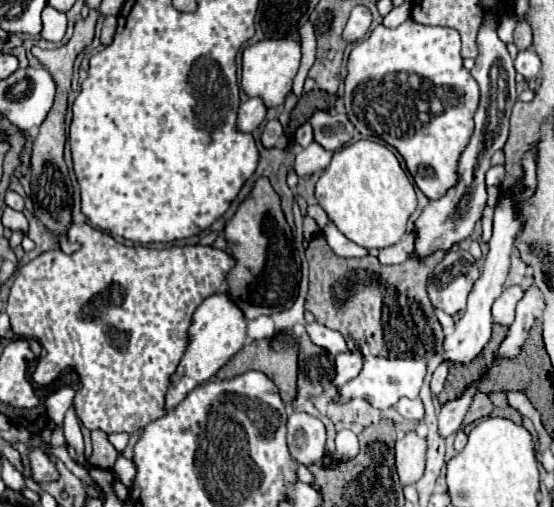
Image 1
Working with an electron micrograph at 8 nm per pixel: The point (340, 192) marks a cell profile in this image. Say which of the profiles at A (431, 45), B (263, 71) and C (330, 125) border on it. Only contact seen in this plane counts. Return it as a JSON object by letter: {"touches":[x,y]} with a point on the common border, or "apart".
{"A":{"touches":[373,139]},"B":"apart","C":{"touches":[345,145]}}

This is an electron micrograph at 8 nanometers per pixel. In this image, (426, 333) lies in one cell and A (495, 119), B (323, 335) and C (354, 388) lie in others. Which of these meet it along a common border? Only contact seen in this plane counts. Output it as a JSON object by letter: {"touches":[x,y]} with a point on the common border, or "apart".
{"A":{"touches":[429,254]},"B":{"touches":[334,330]},"C":{"touches":[399,358]}}

